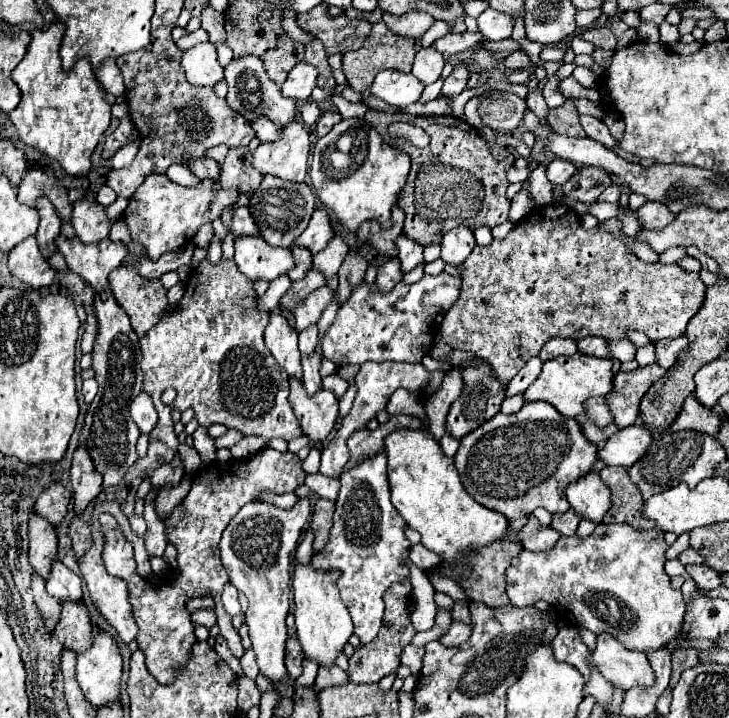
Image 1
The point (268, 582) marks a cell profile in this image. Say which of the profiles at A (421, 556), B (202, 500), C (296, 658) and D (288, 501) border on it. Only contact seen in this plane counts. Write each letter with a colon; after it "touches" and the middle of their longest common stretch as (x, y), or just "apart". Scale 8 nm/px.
A: apart
B: touches (221, 536)
C: touches (284, 645)
D: touches (278, 505)

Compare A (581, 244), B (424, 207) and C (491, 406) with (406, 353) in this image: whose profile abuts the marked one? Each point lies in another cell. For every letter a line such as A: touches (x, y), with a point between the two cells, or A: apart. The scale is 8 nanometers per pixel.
A: touches (450, 305)
B: apart
C: apart

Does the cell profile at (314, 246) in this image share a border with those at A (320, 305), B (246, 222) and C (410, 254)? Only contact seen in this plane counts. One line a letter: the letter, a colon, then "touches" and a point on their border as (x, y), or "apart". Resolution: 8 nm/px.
A: apart
B: apart
C: apart

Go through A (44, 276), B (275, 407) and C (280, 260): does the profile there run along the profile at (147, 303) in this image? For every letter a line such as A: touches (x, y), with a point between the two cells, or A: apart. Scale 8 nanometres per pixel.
A: apart
B: touches (151, 328)
C: apart

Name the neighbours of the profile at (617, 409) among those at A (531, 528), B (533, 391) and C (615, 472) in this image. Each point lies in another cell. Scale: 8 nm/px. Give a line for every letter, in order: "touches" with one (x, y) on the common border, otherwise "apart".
A: apart
B: touches (611, 386)
C: apart

